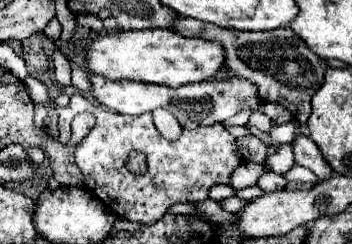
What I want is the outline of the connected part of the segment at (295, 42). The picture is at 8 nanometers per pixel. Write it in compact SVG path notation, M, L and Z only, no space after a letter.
M176 17L172 29L184 37L204 37L208 41L222 41L226 49L228 71L234 71L238 77L254 81L260 89L262 101L284 105L296 117L296 121L306 127L306 121L310 117L310 99L320 89L328 65L324 59L314 55L292 29L280 27L260 33L236 33L234 29L204 25L204 21L192 21L188 17Z

